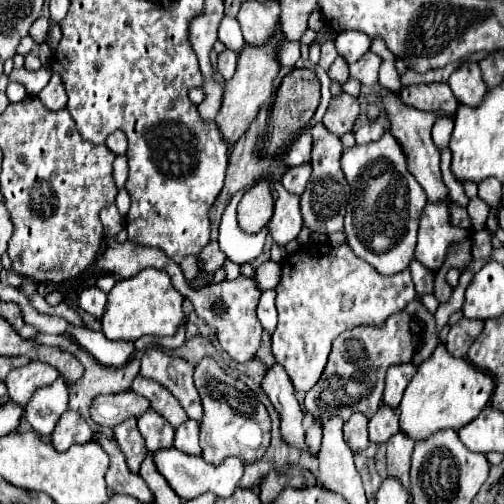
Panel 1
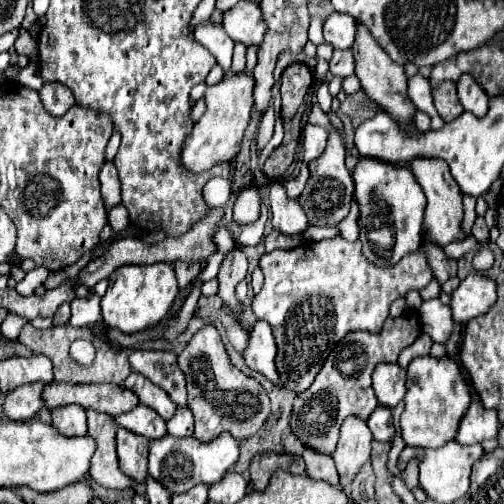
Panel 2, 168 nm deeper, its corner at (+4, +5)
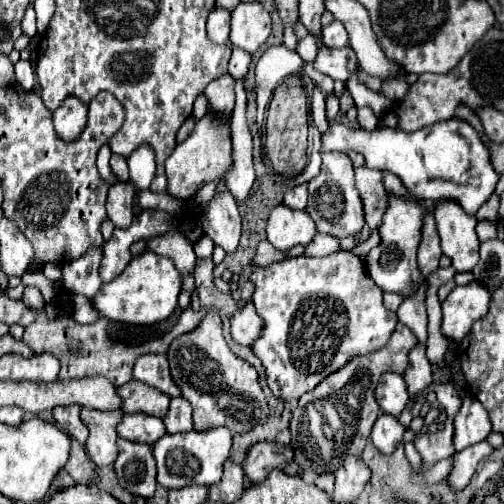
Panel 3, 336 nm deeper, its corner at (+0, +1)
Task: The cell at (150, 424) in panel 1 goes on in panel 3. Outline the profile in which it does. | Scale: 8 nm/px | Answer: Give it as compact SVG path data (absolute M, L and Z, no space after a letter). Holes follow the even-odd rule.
M124 414L122 422L116 428L118 436L124 440L132 442L144 442L144 444L154 444L166 434L164 422L156 416L148 414Z

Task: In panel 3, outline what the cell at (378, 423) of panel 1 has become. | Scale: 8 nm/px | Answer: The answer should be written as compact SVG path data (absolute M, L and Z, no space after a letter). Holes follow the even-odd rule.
M382 414L370 434L374 446L384 452L384 454L392 454L404 440L404 426L398 422L398 418Z

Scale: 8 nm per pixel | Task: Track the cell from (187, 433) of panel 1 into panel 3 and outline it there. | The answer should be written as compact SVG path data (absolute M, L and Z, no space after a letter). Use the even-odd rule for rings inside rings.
M182 396L172 398L170 408L168 408L168 416L164 416L164 424L166 424L168 434L192 430L192 408L190 408L188 400L184 400Z

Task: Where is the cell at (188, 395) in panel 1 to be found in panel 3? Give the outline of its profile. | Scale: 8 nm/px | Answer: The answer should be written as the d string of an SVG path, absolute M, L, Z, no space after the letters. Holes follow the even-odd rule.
M164 354L140 356L134 364L134 378L168 396L180 396L180 388L172 382L168 360Z

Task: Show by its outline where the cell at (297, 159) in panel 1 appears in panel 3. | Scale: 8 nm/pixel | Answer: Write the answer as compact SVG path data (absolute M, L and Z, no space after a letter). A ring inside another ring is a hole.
M458 118L440 120L432 126L416 130L416 132L400 132L394 128L376 128L374 132L366 132L362 128L348 128L342 123L330 126L330 130L322 136L322 152L348 152L348 150L360 152L366 158L368 168L394 172L416 200L430 200L434 204L442 202L442 200L454 200L468 214L478 212L478 208L490 198L490 194L494 192L494 186L498 182L498 174L494 172L494 168L490 164L488 148L478 138L478 132L474 132L474 128L466 120L458 120Z

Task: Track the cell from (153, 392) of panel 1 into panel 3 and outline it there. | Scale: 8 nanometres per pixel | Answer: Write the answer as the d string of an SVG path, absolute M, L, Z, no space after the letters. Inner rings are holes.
M130 380L128 384L120 386L118 396L122 398L122 412L128 412L128 414L144 412L150 416L164 418L170 404L170 398L166 394L138 380Z

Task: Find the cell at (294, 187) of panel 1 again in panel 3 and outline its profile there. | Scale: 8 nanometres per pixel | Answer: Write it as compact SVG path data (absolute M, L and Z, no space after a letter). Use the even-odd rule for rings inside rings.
M300 184L300 186L296 186L296 188L292 188L284 194L284 204L288 208L294 208L294 210L304 210L306 208L306 198L308 198L306 184Z

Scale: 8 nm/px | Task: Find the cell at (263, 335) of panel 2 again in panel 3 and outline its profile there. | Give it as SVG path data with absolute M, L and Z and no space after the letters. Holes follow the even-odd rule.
M252 300L238 306L238 310L232 314L232 338L240 344L252 344L260 336L262 328L264 320L260 320L256 314Z

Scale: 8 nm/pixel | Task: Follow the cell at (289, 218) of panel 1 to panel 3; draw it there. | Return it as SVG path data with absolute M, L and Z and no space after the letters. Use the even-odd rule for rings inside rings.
M280 204L270 212L266 232L274 248L290 250L296 244L310 244L316 234L316 226L304 210L292 210Z

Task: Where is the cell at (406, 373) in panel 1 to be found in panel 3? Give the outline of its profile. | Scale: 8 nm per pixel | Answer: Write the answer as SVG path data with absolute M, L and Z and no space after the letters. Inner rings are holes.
M384 372L384 376L380 376L380 384L376 386L376 400L384 410L384 414L398 418L408 404L404 378L394 372Z

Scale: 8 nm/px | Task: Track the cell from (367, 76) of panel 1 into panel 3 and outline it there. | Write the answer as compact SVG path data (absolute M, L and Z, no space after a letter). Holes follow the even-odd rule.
M322 46L318 50L314 66L316 66L318 72L330 76L332 80L342 80L342 82L346 82L348 76L354 70L358 70L356 54L352 52L350 46L346 46L346 48L326 48L326 46Z

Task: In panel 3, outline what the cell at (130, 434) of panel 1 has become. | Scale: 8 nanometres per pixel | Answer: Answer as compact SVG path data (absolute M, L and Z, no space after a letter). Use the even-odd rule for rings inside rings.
M118 438L118 458L114 462L118 484L134 496L152 498L156 490L156 464L148 444Z

